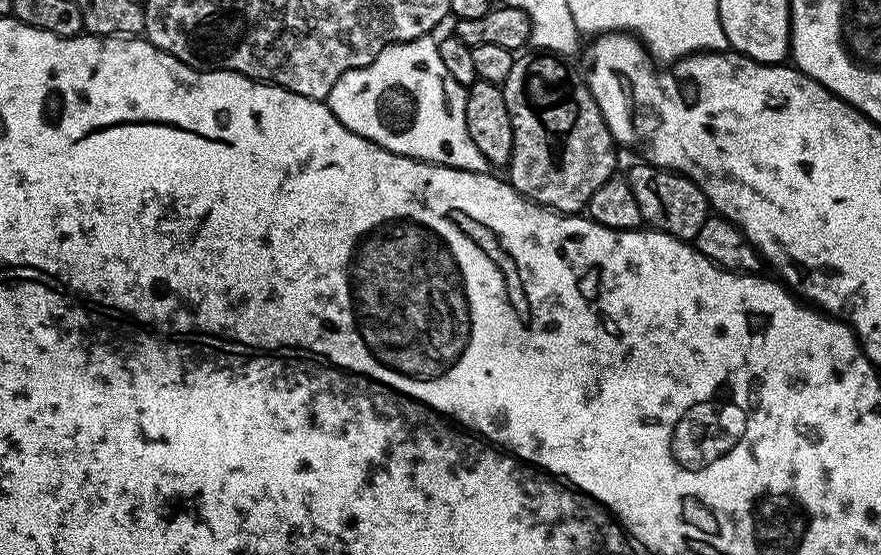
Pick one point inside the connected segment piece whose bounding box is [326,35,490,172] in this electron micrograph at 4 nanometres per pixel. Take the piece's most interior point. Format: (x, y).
(405, 101)

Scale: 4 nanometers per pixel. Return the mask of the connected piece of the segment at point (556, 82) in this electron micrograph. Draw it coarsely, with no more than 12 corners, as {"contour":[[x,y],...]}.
{"contour":[[524,50],[502,85],[528,200],[583,213],[618,145],[569,57]]}

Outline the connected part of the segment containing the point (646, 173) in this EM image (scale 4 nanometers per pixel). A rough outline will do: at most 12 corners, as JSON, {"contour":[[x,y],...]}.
{"contour":[[639,162],[626,172],[649,229],[695,241],[710,214],[689,176]]}

